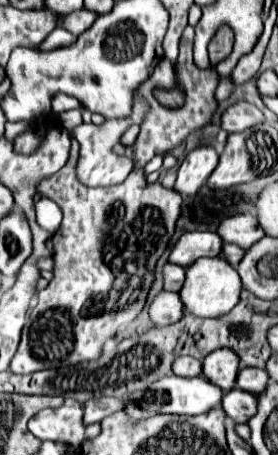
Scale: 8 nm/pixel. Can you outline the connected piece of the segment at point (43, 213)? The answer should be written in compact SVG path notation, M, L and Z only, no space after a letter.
M41 198L35 200L35 214L37 214L37 224L47 230L47 232L55 232L61 224L61 214L59 214L59 206L55 206L55 202L51 202L49 198Z

